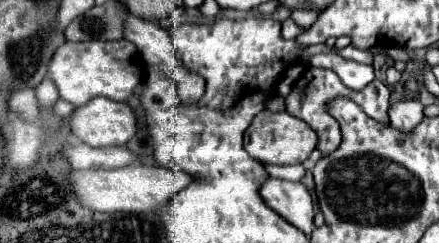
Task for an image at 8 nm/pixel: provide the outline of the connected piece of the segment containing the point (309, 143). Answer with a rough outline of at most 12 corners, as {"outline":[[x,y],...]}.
{"outline":[[262,111],[244,149],[262,165],[304,163],[316,133],[286,111]]}

